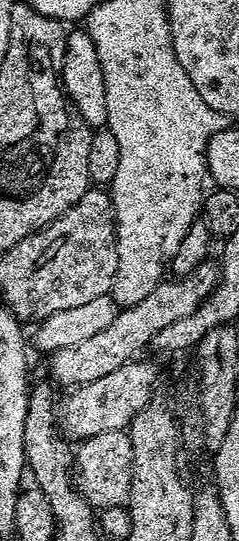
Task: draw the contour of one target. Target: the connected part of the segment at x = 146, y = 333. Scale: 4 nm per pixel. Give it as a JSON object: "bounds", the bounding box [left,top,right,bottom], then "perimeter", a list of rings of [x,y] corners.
{"bounds":[48,263,219,386],"perimeter":[[[214,263],[198,265],[196,271],[192,271],[186,277],[163,279],[152,291],[152,295],[140,299],[140,303],[119,308],[115,319],[104,331],[99,331],[92,338],[70,347],[60,347],[59,350],[51,352],[48,357],[51,377],[49,380],[55,386],[87,385],[94,380],[94,373],[111,374],[112,371],[116,371],[116,367],[124,367],[130,361],[141,358],[142,348],[146,349],[151,344],[153,336],[170,323],[175,323],[196,311],[198,305],[213,293],[218,279],[219,266]]]}

